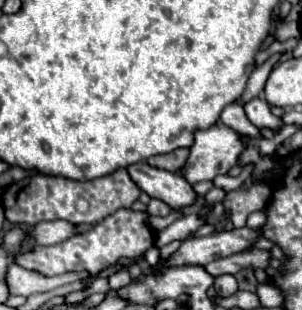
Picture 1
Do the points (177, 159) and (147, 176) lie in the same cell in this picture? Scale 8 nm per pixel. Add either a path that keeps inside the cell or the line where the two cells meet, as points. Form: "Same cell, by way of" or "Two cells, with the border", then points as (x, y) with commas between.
Two cells, with the border (147, 161), (150, 167), (170, 171), (170, 173), (181, 174)

